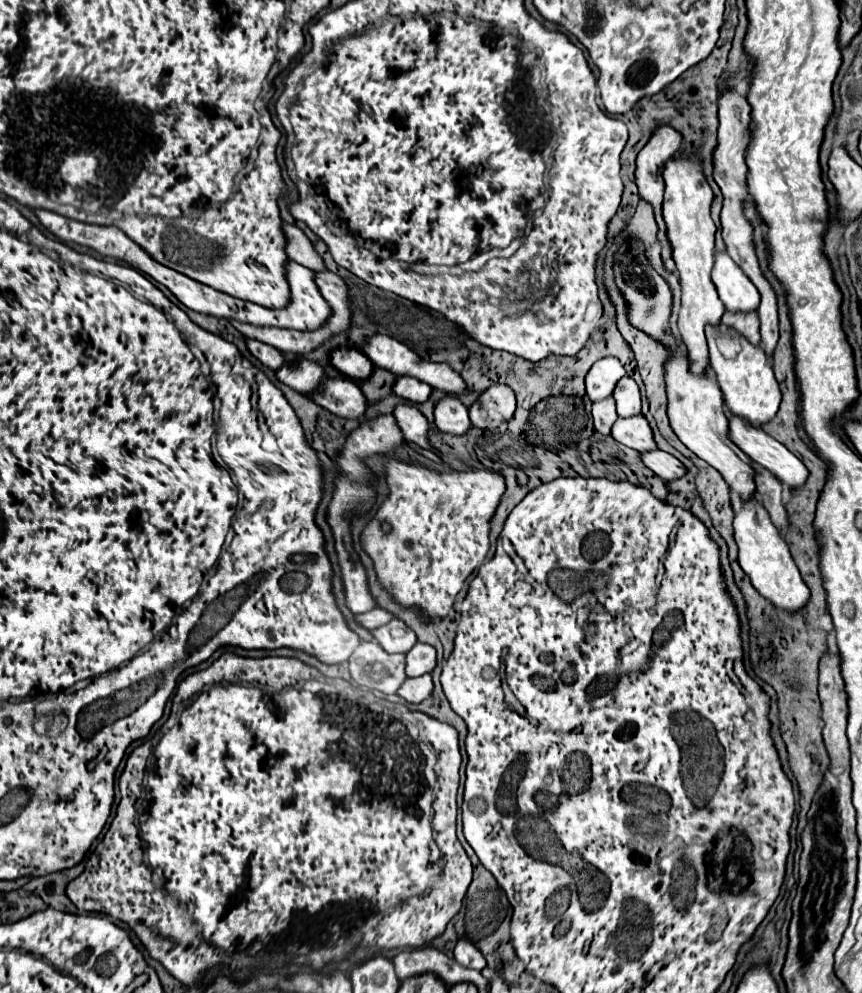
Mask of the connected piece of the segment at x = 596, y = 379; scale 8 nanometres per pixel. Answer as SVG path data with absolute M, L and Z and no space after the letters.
M604 357L592 365L586 375L586 393L592 401L612 397L616 383L626 375L626 369L616 357Z

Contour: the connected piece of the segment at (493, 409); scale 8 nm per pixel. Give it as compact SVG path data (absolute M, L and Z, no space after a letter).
M492 385L470 407L470 421L478 429L496 429L514 417L516 395L508 385Z

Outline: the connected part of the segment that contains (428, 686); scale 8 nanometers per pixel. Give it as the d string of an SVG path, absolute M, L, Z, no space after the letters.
M420 675L406 679L404 685L398 689L398 695L410 703L420 703L428 699L428 695L432 695L432 687L432 675Z

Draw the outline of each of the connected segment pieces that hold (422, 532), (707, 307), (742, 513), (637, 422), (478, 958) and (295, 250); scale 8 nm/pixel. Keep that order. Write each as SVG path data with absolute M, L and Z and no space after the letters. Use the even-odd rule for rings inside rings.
M394 459L388 461L386 467L388 467L386 481L390 485L390 497L378 509L376 519L364 529L362 533L364 549L374 559L374 567L382 585L394 595L398 603L402 603L404 607L418 605L428 617L440 619L452 609L454 599L462 589L466 577L484 561L488 553L490 547L488 521L496 511L498 501L504 493L504 479L500 473L484 469L438 473L418 465L406 465ZM380 521L388 521L392 525L392 531L382 533Z
M676 155L664 167L664 221L668 227L668 241L672 245L672 257L680 271L680 285L682 285L682 305L678 313L678 335L680 345L688 351L690 371L702 375L708 369L708 347L704 329L706 325L718 327L724 315L724 305L716 295L716 287L712 283L712 259L714 259L714 233L716 225L710 217L710 203L712 203L712 189L704 179L702 167L698 157L684 157Z
M756 499L742 503L740 509L734 511L734 539L738 543L738 563L760 595L764 595L774 607L780 607L782 611L800 611L800 607L808 603L810 589L802 581L800 571L790 557L788 543L782 539L766 509Z
M642 415L618 419L614 423L614 427L612 427L612 437L618 443L622 443L626 447L632 447L632 449L636 449L640 453L658 449L654 433L652 433L646 417L642 417Z
M464 939L458 941L458 945L454 949L454 957L462 967L470 967L470 969L478 969L478 971L482 971L486 967L486 959L482 957L482 953L470 941L464 941Z
M288 225L284 227L284 233L288 237L288 245L286 245L286 253L292 261L312 269L312 271L326 271L324 259L320 257L320 253L314 249L312 241L304 235L302 229L298 229L296 225Z

